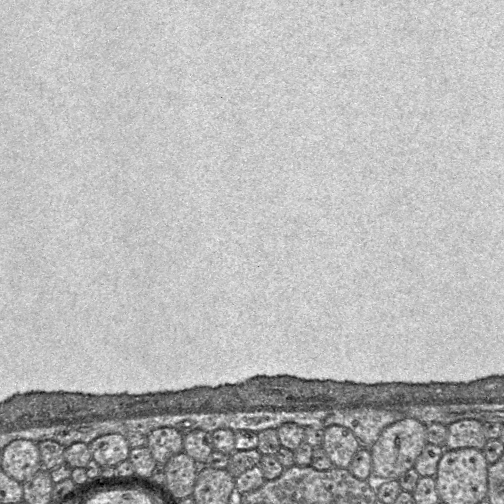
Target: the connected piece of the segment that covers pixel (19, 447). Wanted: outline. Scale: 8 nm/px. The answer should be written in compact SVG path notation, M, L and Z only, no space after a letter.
M14 440L2 450L1 469L19 483L30 480L42 469L38 444Z

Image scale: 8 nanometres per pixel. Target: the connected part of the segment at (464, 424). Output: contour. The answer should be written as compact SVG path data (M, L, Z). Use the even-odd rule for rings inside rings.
M464 419L447 426L447 439L443 446L446 450L475 448L482 450L487 442L481 422Z

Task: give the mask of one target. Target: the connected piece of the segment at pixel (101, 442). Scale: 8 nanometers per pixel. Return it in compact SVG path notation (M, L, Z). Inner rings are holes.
M107 434L89 444L92 459L101 467L115 467L129 458L130 446L122 434Z

